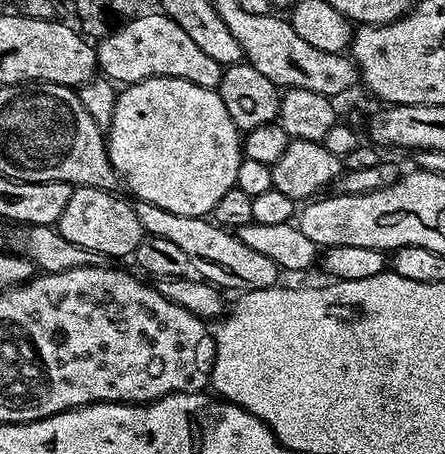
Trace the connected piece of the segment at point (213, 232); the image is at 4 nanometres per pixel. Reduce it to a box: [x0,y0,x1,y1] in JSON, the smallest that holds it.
[143,204,279,292]

